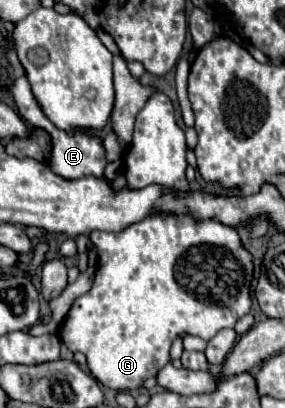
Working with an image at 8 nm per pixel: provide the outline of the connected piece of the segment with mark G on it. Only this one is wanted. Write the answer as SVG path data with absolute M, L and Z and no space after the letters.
M152 211L148 217L144 217L142 221L138 223L132 223L128 225L126 229L118 231L118 233L102 233L102 231L92 231L90 233L90 241L94 243L96 247L96 253L98 253L98 265L96 265L96 277L94 277L94 285L92 289L78 297L68 315L64 317L60 329L58 329L58 335L60 335L60 341L72 351L80 351L88 357L88 369L90 373L96 377L98 383L102 383L104 387L112 389L112 391L134 391L134 389L140 389L142 383L148 379L148 377L154 377L170 359L170 345L172 341L186 333L186 335L196 335L196 337L202 337L204 341L210 341L220 329L224 327L234 327L234 323L244 317L248 311L250 311L250 281L252 281L252 257L250 253L242 247L240 243L240 237L238 233L232 229L232 227L226 227L222 225L220 221L216 219L196 219L192 215L174 215L174 213L164 213L164 211Z

